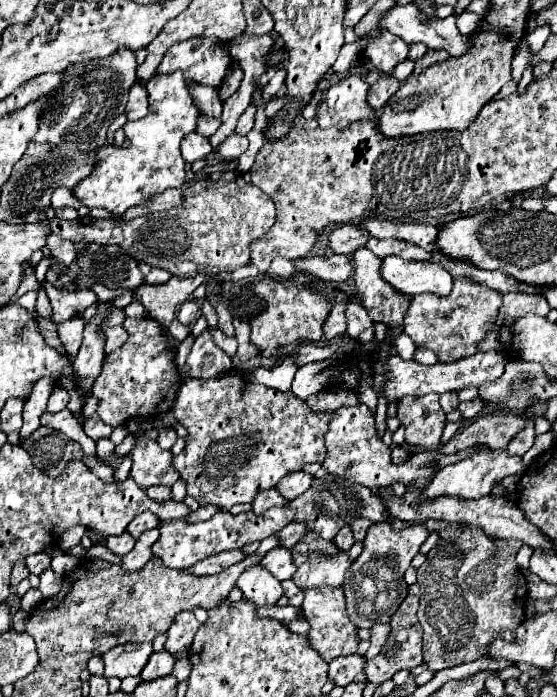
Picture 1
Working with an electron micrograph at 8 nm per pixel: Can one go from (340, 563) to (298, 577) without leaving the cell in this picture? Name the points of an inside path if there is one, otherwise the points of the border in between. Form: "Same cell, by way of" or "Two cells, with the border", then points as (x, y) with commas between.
Same cell, by way of (305, 584)

